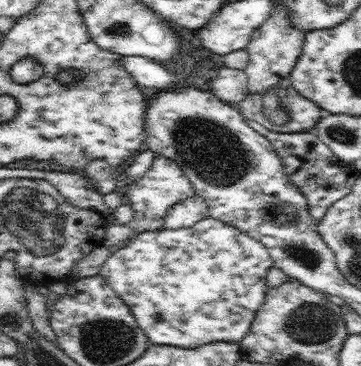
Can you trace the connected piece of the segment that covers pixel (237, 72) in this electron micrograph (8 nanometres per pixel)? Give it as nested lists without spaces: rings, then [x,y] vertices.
[[[223,66],[215,81],[213,94],[224,102],[239,105],[248,95],[248,78],[245,70]]]

